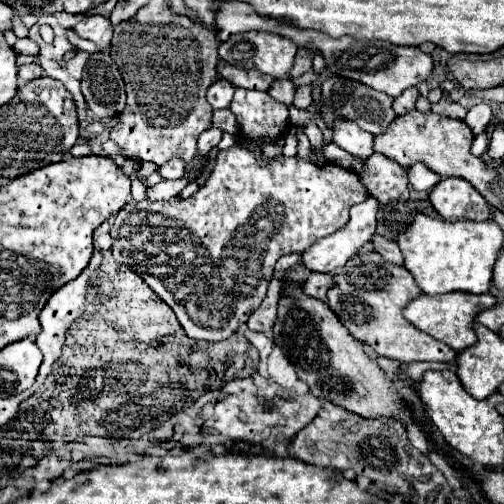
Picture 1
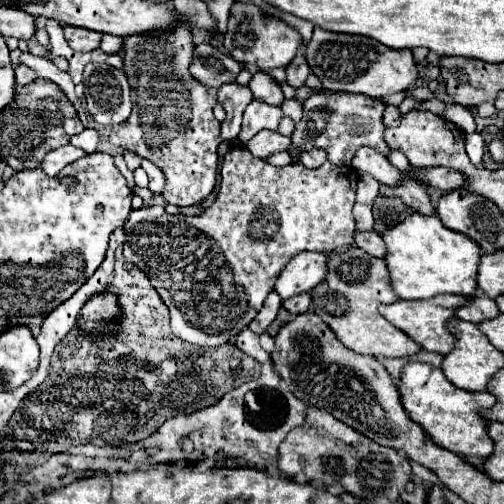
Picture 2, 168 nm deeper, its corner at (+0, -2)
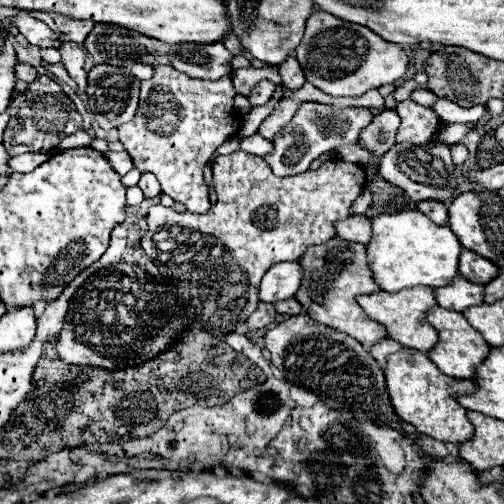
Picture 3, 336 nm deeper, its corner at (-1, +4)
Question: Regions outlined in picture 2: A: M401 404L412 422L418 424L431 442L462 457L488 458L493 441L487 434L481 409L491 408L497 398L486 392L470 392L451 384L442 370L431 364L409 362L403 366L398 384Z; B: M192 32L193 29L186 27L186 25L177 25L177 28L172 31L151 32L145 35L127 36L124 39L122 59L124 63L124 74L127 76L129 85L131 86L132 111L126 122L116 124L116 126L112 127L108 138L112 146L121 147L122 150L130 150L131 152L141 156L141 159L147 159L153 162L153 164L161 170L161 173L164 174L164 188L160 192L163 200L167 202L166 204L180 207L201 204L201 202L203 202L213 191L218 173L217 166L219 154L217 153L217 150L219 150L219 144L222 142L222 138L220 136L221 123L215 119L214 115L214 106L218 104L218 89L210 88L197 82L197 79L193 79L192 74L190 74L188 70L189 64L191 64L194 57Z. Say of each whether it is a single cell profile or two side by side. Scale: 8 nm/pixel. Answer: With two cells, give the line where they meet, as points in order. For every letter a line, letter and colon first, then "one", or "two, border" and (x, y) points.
A: one
B: one

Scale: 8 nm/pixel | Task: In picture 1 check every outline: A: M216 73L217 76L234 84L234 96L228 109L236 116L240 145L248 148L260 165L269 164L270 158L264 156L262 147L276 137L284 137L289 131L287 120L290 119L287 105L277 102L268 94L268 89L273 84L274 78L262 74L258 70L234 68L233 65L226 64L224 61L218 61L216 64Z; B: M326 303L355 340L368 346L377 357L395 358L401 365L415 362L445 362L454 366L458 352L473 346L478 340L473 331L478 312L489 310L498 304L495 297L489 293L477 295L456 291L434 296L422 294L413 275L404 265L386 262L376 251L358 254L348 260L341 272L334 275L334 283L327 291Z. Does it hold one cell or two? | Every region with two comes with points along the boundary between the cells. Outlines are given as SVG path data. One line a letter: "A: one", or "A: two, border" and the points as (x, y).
A: two, border (235, 87), (240, 86), (267, 92)
B: two, border (421, 292), (404, 307), (404, 317), (414, 326), (440, 341), (444, 341), (457, 352)

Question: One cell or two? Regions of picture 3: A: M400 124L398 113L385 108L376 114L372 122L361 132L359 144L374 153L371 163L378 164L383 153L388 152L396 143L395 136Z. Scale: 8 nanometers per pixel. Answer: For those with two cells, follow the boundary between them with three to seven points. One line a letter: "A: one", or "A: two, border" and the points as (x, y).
A: one

